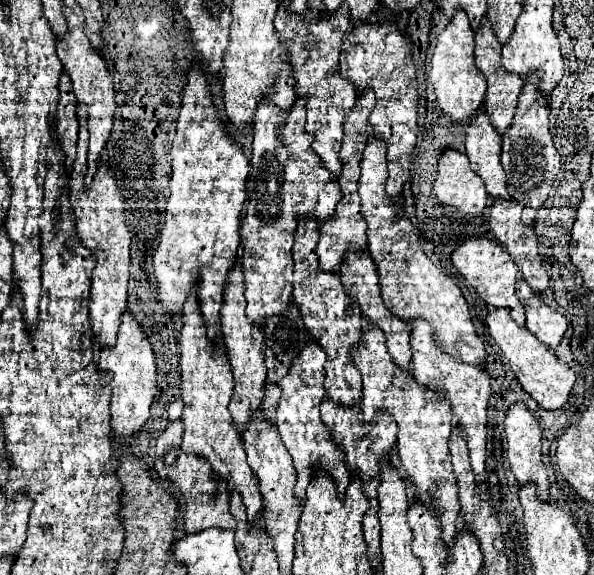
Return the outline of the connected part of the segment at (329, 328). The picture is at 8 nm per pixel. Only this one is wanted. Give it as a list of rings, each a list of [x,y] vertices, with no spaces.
[[[300,216],[298,228],[294,234],[294,298],[304,318],[304,326],[308,334],[324,348],[328,360],[324,364],[326,370],[326,394],[336,404],[352,404],[356,406],[362,398],[362,378],[358,368],[352,362],[352,348],[360,342],[362,334],[362,312],[358,302],[346,294],[340,276],[334,272],[324,272],[316,258],[316,242],[318,242],[318,220],[308,216]]]

